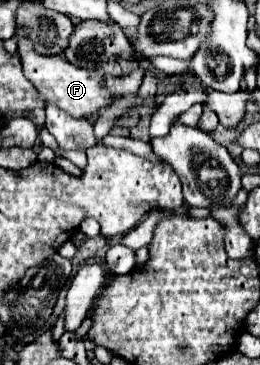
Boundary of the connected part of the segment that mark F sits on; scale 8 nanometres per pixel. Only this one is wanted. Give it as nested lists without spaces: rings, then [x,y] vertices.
[[[20,30],[20,34],[18,34],[18,54],[22,60],[24,76],[36,86],[36,90],[48,104],[56,104],[58,108],[62,108],[64,112],[68,112],[74,118],[86,118],[88,114],[98,112],[100,108],[108,106],[106,90],[100,86],[104,72],[100,72],[100,70],[88,72],[78,66],[72,66],[64,56],[38,54],[30,42],[30,36],[24,30]]]

